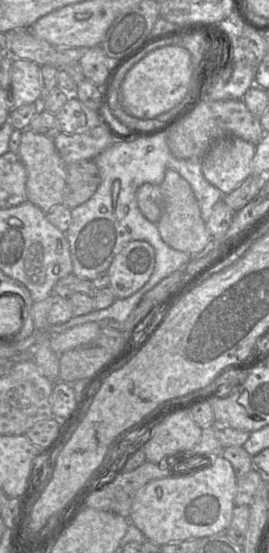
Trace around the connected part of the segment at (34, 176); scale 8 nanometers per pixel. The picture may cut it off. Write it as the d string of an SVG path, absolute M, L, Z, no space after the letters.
M31 129L22 131L18 156L27 172L26 194L30 202L45 213L55 206L63 204L63 192L66 185L66 164L55 147L53 138L36 133Z

